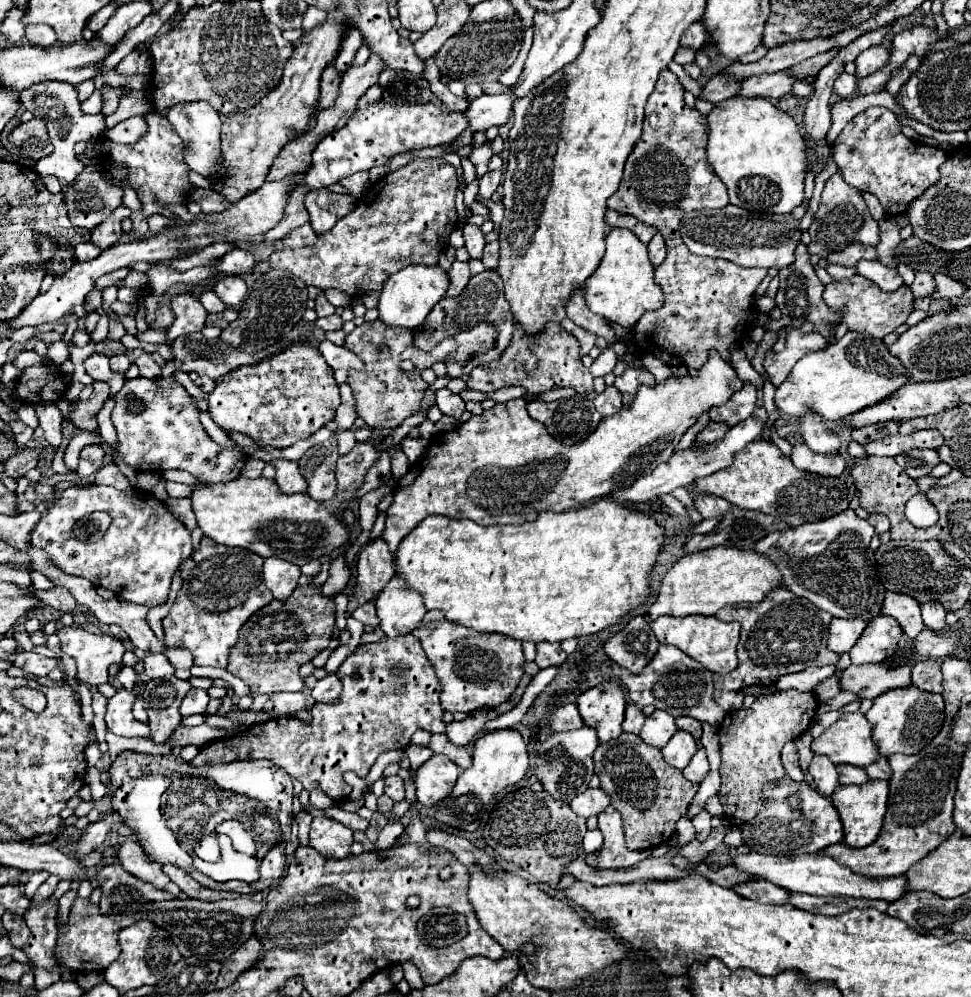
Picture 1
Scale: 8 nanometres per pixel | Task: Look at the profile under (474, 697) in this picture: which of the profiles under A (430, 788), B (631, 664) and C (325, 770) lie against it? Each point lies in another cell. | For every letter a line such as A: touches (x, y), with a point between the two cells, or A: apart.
A: apart
B: apart
C: touches (432, 669)

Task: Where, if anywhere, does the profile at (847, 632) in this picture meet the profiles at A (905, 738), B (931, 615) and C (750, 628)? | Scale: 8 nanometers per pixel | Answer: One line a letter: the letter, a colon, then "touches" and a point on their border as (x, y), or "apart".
A: apart
B: apart
C: touches (827, 639)

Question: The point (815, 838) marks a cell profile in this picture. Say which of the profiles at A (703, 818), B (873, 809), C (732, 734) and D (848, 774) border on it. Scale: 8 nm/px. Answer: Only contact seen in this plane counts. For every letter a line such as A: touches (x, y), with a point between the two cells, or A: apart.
A: apart
B: touches (839, 816)
C: touches (762, 798)
D: apart

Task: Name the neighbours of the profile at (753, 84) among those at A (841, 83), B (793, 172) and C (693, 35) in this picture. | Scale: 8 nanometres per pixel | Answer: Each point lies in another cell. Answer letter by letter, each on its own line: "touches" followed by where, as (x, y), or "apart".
A: apart
B: touches (752, 97)
C: apart

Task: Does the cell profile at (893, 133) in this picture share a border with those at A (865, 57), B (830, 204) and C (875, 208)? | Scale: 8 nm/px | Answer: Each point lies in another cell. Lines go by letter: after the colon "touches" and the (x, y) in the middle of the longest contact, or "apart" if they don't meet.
A: apart
B: touches (848, 183)
C: touches (878, 200)

